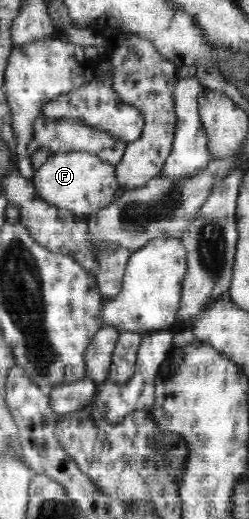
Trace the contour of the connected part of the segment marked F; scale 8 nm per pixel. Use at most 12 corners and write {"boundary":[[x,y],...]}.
{"boundary":[[87,151],[54,153],[31,179],[73,216],[106,207],[117,166]]}

